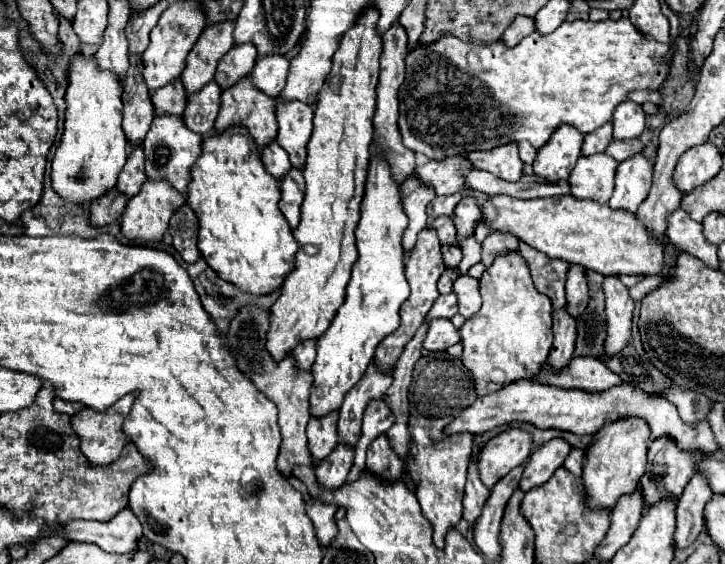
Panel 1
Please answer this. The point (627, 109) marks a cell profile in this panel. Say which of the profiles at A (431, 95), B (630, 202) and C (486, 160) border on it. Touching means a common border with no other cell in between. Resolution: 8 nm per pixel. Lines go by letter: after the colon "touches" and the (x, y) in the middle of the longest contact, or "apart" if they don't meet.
A: touches (616, 107)
B: apart
C: apart

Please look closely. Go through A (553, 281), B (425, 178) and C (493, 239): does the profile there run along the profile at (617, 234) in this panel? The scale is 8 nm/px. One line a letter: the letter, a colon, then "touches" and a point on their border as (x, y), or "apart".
A: touches (544, 253)
B: touches (464, 176)
C: touches (507, 233)

